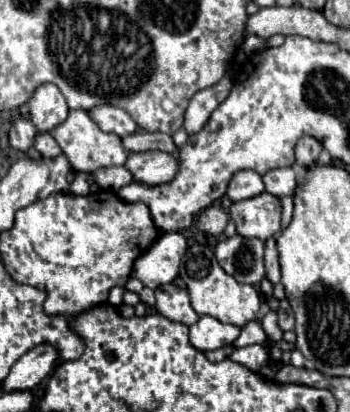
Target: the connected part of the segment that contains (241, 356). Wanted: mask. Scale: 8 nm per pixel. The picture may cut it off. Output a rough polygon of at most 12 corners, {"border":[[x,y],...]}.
{"border":[[248,345],[230,355],[232,361],[258,373],[268,353],[264,345]]}

